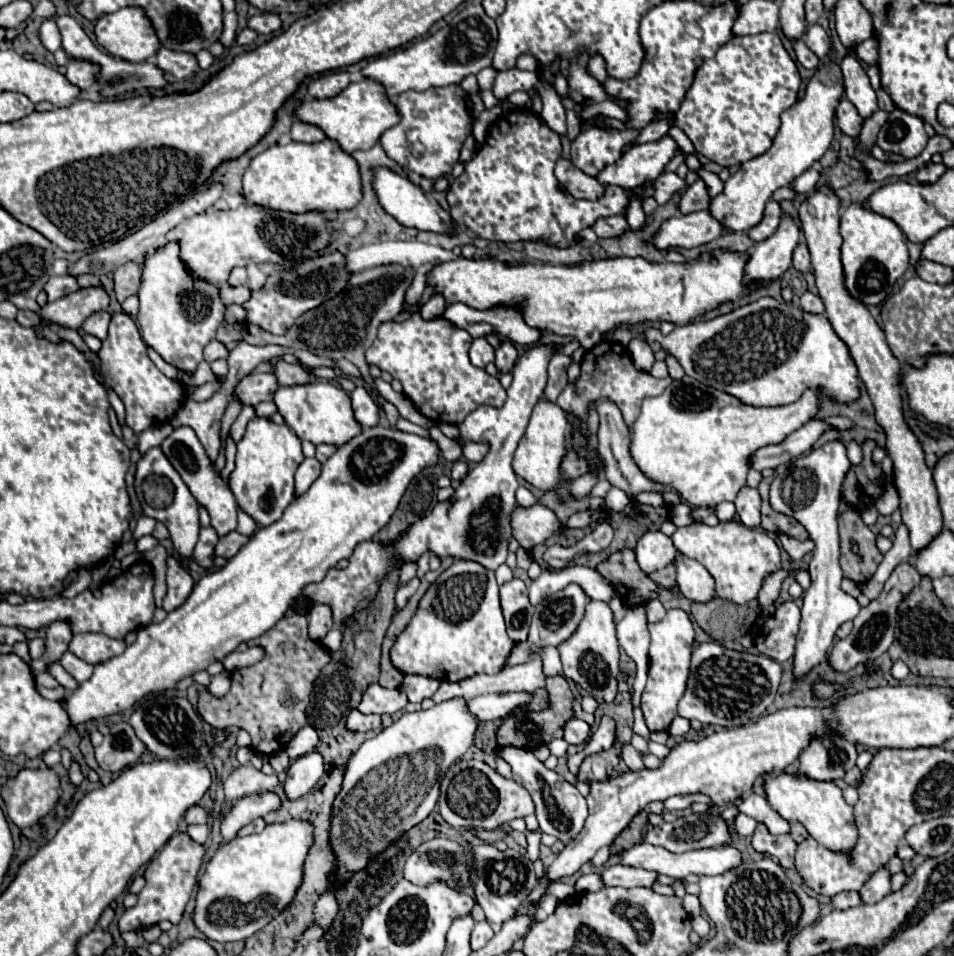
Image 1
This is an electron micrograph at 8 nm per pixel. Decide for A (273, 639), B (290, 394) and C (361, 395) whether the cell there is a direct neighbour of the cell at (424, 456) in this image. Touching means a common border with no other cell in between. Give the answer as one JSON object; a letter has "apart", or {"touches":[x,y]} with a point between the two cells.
{"A":{"touches":[270,628]},"B":{"touches":[350,439]},"C":{"touches":[370,427]}}

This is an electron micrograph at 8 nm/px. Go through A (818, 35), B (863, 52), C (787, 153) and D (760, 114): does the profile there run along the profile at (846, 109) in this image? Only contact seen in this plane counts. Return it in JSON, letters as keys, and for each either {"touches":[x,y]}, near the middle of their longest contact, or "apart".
{"A":"apart","B":"apart","C":{"touches":[836,108]},"D":"apart"}

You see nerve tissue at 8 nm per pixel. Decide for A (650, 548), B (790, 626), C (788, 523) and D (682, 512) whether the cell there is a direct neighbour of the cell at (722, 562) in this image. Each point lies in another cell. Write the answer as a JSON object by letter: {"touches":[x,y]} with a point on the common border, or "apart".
{"A":{"touches":[674,544]},"B":"apart","C":{"touches":[765,530]},"D":{"touches":[686,525]}}

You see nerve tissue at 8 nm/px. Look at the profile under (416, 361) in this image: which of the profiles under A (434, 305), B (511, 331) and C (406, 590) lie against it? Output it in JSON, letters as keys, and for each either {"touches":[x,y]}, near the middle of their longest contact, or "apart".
{"A":{"touches":[428,319]},"B":{"touches":[458,326]},"C":"apart"}

